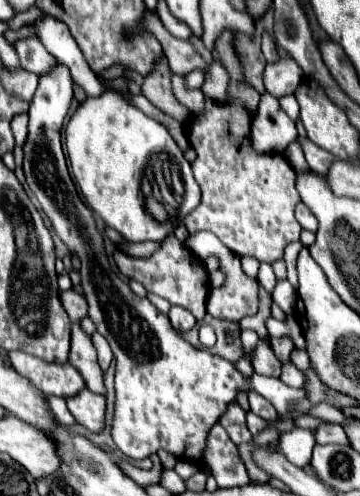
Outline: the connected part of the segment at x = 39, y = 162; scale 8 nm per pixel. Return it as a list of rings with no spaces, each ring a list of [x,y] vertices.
[[[59,62],[55,70],[47,76],[39,78],[39,88],[31,100],[29,108],[29,136],[23,146],[25,160],[23,160],[23,170],[27,184],[31,192],[37,196],[43,212],[47,218],[53,222],[53,228],[57,236],[69,246],[73,254],[81,258],[81,288],[85,292],[85,298],[89,302],[89,318],[95,322],[97,332],[101,332],[117,360],[117,374],[115,374],[115,412],[113,412],[113,424],[111,424],[111,438],[117,444],[117,448],[133,458],[133,460],[145,460],[157,450],[167,450],[169,454],[177,456],[177,460],[193,462],[197,466],[203,464],[203,454],[207,448],[207,436],[209,430],[219,418],[225,414],[227,406],[237,400],[239,392],[257,392],[263,398],[267,398],[279,414],[291,414],[291,404],[297,400],[305,398],[303,388],[287,388],[279,378],[269,378],[261,374],[243,376],[233,362],[211,354],[207,350],[193,348],[187,340],[183,340],[173,328],[169,318],[159,312],[151,302],[137,298],[131,288],[119,278],[115,272],[115,266],[107,260],[107,254],[103,250],[103,234],[97,230],[95,216],[91,208],[81,200],[77,194],[77,188],[67,172],[65,156],[61,150],[61,126],[63,120],[71,108],[73,100],[73,82],[69,70]]]

